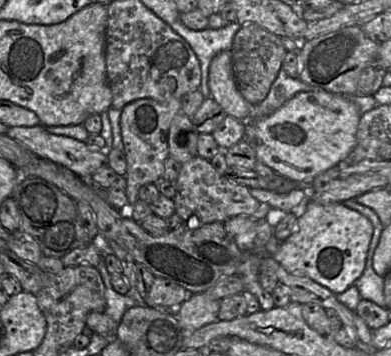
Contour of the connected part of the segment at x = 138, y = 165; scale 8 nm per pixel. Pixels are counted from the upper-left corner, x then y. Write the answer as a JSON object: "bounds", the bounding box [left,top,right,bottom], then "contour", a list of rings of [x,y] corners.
{"bounds":[120,98,182,209],"contour":[[[151,98],[137,99],[121,110],[120,127],[127,161],[127,198],[130,209],[139,200],[139,189],[148,183],[163,180],[164,162],[170,156],[168,135],[173,118],[182,112],[181,99],[172,98],[166,103]]]}

